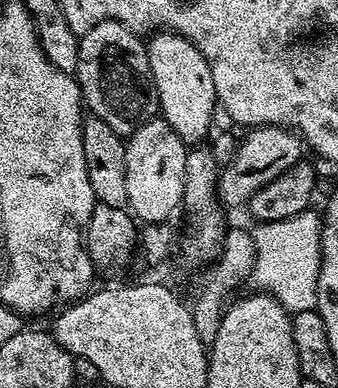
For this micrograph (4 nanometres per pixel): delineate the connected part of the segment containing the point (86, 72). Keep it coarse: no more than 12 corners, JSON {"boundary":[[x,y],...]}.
{"boundary":[[103,20],[79,37],[87,111],[125,138],[157,119],[145,41]]}

